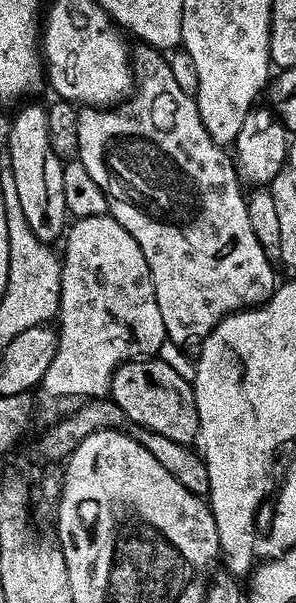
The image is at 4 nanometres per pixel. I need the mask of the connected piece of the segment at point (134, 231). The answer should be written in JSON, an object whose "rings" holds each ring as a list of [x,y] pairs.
{"rings":[[[139,43],[132,52],[132,63],[136,77],[136,87],[132,95],[123,100],[117,107],[92,108],[83,107],[78,114],[78,155],[84,170],[92,174],[92,178],[102,185],[106,192],[106,203],[109,215],[116,218],[134,238],[140,242],[140,250],[144,250],[144,258],[148,258],[148,266],[152,270],[152,284],[156,286],[156,302],[160,305],[160,314],[164,317],[166,338],[171,344],[189,345],[189,340],[197,341],[207,336],[211,330],[226,316],[240,312],[244,308],[252,308],[264,303],[274,293],[275,265],[265,256],[263,246],[252,232],[251,219],[246,209],[247,197],[242,194],[243,185],[240,183],[239,172],[232,159],[231,153],[221,144],[217,144],[208,134],[204,122],[200,118],[197,99],[191,93],[180,90],[175,76],[172,75],[172,66],[169,59],[159,49],[148,44]]]}

